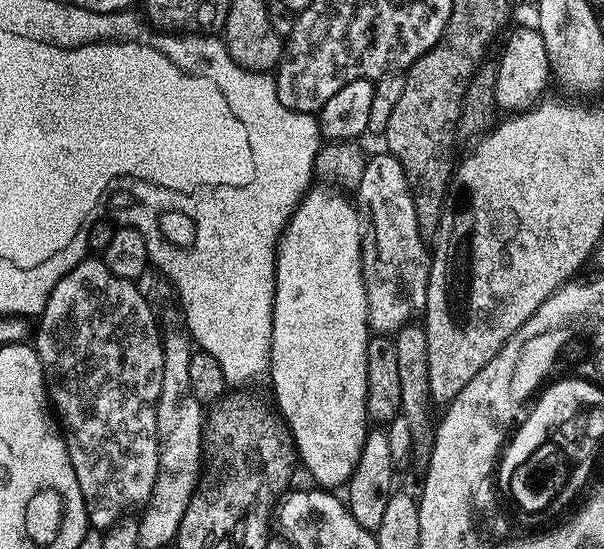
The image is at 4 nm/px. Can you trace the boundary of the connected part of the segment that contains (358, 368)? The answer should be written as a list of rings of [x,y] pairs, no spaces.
[[[316,190],[308,191],[307,195],[295,210],[291,221],[284,228],[282,236],[279,237],[279,247],[275,253],[275,301],[273,302],[273,318],[271,319],[271,358],[269,361],[269,373],[271,372],[271,388],[275,391],[274,403],[277,405],[277,411],[280,416],[287,422],[287,427],[291,430],[291,436],[295,440],[295,450],[298,459],[307,467],[307,472],[316,480],[318,487],[323,490],[339,490],[346,485],[350,480],[353,470],[357,466],[357,462],[361,458],[361,450],[365,446],[365,438],[369,431],[369,421],[367,418],[367,407],[365,406],[365,394],[367,393],[367,342],[369,339],[369,325],[367,322],[367,291],[363,286],[363,263],[361,262],[361,238],[363,237],[359,232],[359,214],[350,199],[346,195],[335,193],[331,190],[319,190],[323,192],[315,192]]]

